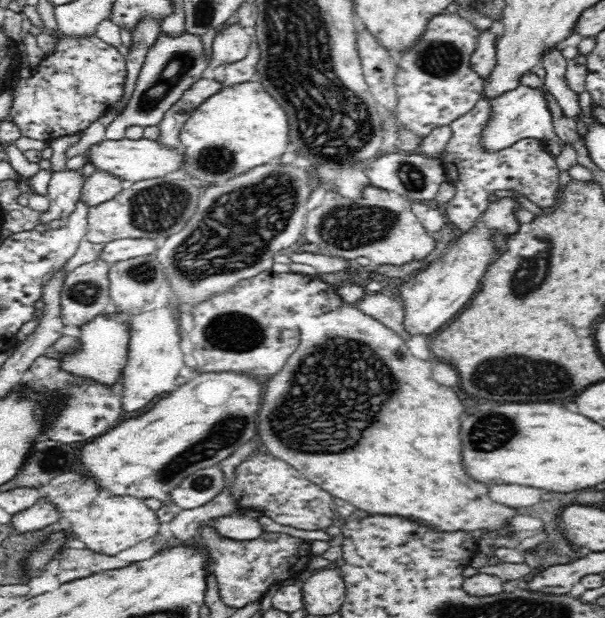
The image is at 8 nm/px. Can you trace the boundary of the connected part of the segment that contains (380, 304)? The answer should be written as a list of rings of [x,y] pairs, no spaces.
[[[372,291],[358,303],[351,304],[366,316],[371,316],[390,327],[390,330],[403,337],[406,342],[411,338],[411,334],[404,327],[404,306],[403,301],[394,299],[381,291]]]

